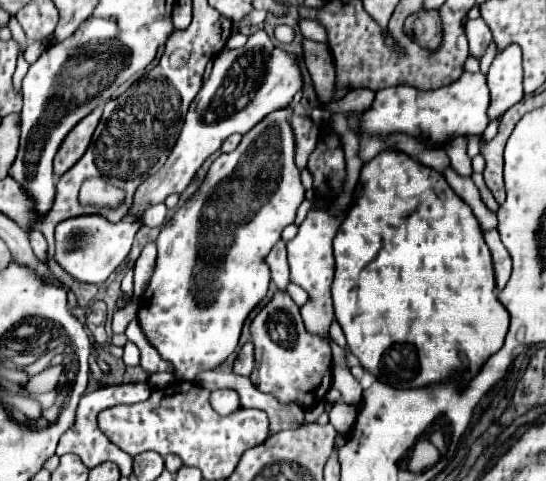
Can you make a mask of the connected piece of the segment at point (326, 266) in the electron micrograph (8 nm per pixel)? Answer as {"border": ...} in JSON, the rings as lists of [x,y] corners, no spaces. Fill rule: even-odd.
{"border":[[[325,202],[325,206],[313,208],[305,222],[299,226],[297,236],[287,242],[287,258],[289,258],[289,268],[291,268],[291,282],[301,286],[307,294],[309,300],[301,306],[301,316],[305,322],[305,328],[309,334],[323,338],[325,342],[331,342],[329,328],[335,320],[333,304],[331,304],[331,282],[335,274],[335,258],[333,258],[333,238],[341,226],[341,220],[345,220],[347,210],[341,210],[339,214],[331,212],[331,206]]]}

